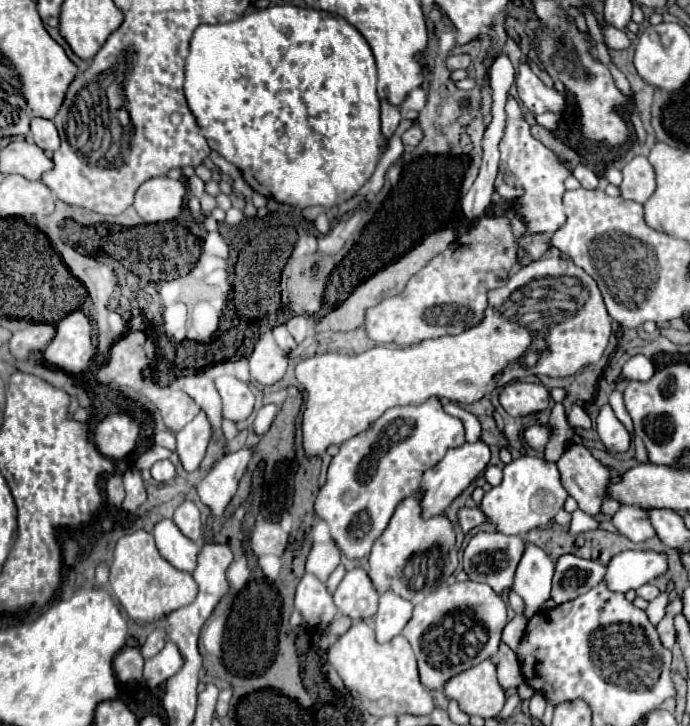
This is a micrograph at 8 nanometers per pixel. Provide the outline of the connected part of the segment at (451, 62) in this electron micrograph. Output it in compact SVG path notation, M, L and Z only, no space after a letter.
M468 53L450 55L448 61L446 61L446 65L448 65L450 71L456 71L456 69L468 69L468 65L470 65L470 55L468 55Z

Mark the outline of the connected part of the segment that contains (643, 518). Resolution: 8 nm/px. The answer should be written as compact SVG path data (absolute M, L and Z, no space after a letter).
M620 505L620 509L612 517L612 523L622 535L626 535L634 543L642 543L656 535L648 513L634 505Z

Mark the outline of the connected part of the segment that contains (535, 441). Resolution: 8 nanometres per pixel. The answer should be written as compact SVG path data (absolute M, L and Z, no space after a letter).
M536 423L536 425L528 425L522 433L522 439L526 445L530 445L536 451L544 451L548 441L550 441L550 427Z

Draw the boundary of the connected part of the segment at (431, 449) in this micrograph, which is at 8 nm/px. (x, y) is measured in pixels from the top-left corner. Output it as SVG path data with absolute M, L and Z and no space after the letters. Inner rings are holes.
M430 397L420 405L392 407L370 431L344 441L328 467L326 483L314 505L316 513L330 525L338 549L348 559L366 557L374 541L386 529L396 505L404 501L404 497L414 495L422 473L436 465L448 449L464 443L462 421L448 415L438 397ZM384 441L388 441L386 447L382 447ZM370 461L374 463L370 465Z

